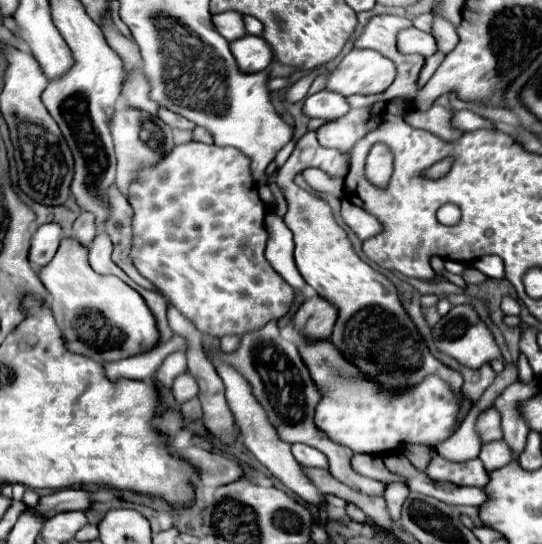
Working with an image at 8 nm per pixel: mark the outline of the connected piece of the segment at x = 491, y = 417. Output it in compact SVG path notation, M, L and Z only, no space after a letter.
M490 408L490 410L486 410L480 416L476 428L482 434L482 442L492 442L492 440L502 439L503 434L500 428L500 422L501 416L499 412L496 412L496 408Z

